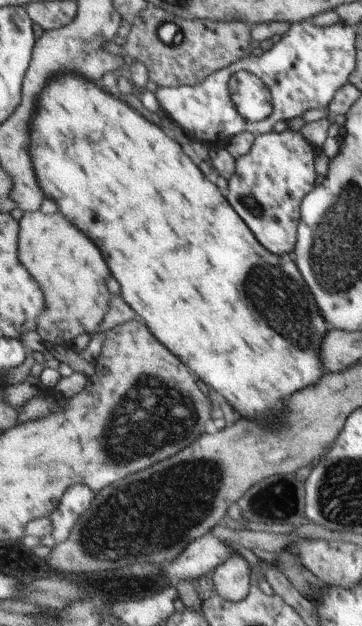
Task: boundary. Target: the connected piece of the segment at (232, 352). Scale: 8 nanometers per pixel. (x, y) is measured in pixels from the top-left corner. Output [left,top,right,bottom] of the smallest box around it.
[32,76,326,422]

